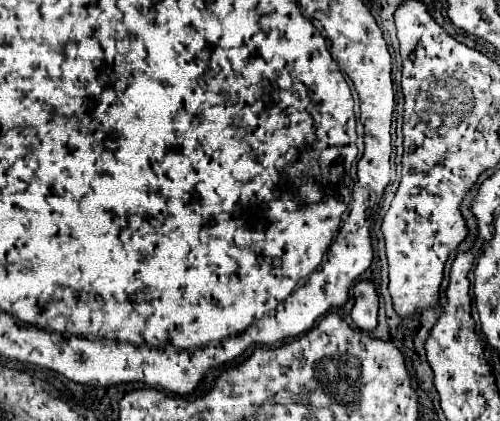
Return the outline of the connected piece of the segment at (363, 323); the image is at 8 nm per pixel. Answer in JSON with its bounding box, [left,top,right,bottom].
[351,281,379,331]

